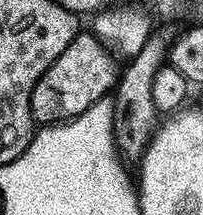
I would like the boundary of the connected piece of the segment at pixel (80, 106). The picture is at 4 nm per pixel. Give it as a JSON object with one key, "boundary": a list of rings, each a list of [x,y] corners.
{"boundary":[[[80,32],[69,48],[49,64],[49,68],[37,80],[31,93],[31,115],[37,124],[58,124],[75,118],[85,108],[108,97],[115,89],[121,73],[116,55],[91,32]]]}

